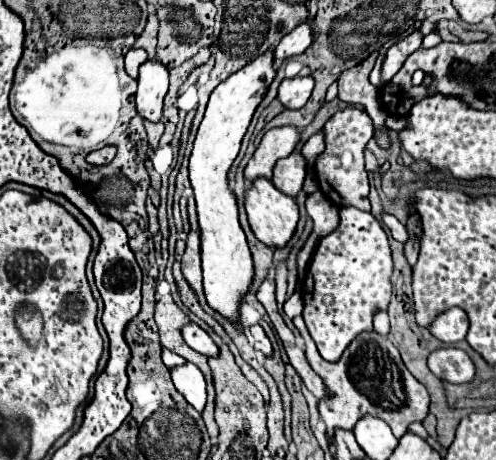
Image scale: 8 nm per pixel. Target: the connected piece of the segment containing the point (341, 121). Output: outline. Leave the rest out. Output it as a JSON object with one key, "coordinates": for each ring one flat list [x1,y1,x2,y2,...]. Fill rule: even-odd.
{"coordinates":[[347,107,343,111,337,111,327,123,325,123,325,151,319,155,315,165,315,179,319,183,319,189,325,191,325,197,331,199,337,207,367,207,367,195,369,195,369,181,363,161,363,151,367,141,373,137,373,121,367,121,369,115,363,109]]}

